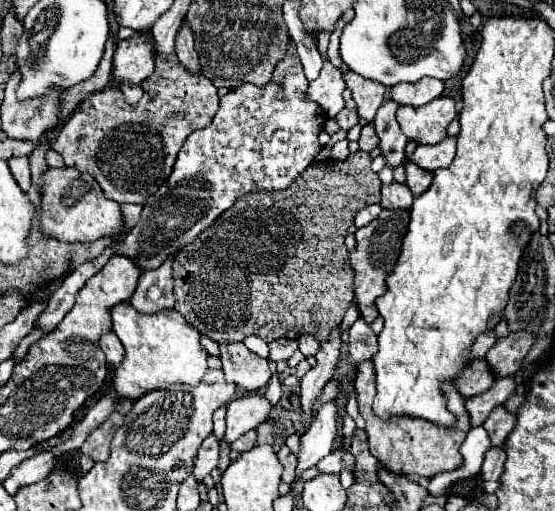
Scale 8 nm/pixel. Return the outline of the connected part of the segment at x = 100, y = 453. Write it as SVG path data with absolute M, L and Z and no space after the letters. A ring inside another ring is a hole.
M112 412L110 418L108 418L102 426L94 428L94 430L88 434L88 438L86 438L86 442L82 444L80 452L92 456L96 462L106 460L106 458L110 456L112 436L114 436L114 432L124 424L124 418L126 418L126 416L120 414L120 412Z

